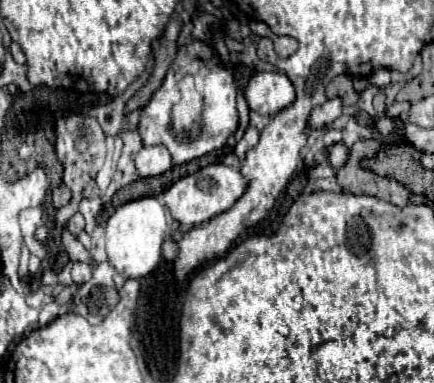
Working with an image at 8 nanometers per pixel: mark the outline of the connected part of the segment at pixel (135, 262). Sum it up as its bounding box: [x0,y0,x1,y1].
[107,197,167,279]

